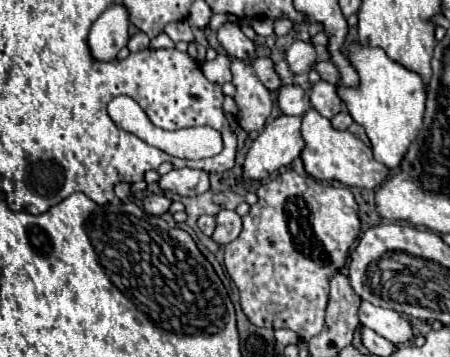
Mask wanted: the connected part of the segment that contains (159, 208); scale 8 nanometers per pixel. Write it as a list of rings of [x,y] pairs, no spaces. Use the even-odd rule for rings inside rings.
[[[164,194],[146,196],[142,202],[144,202],[144,210],[150,212],[152,216],[162,216],[162,214],[166,214],[168,208],[170,208],[170,204],[172,204],[172,200],[170,200],[168,196],[164,196]]]

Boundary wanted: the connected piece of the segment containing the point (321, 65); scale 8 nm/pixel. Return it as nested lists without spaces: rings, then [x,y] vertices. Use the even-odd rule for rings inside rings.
[[[318,62],[316,64],[316,72],[320,74],[322,80],[332,82],[334,86],[338,84],[338,70],[336,70],[336,66],[332,62]]]

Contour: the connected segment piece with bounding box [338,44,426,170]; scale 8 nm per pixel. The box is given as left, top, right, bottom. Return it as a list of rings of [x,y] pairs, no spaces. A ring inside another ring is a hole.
[[[358,44],[348,48],[348,58],[360,74],[358,88],[338,88],[350,116],[362,124],[372,144],[374,158],[390,170],[396,170],[422,128],[426,90],[422,78],[386,56],[382,48],[362,48]]]

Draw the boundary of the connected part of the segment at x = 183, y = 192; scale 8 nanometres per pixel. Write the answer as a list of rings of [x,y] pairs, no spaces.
[[[192,168],[172,170],[164,174],[158,184],[164,192],[174,192],[180,196],[198,196],[210,188],[208,174],[202,170],[192,170]]]

